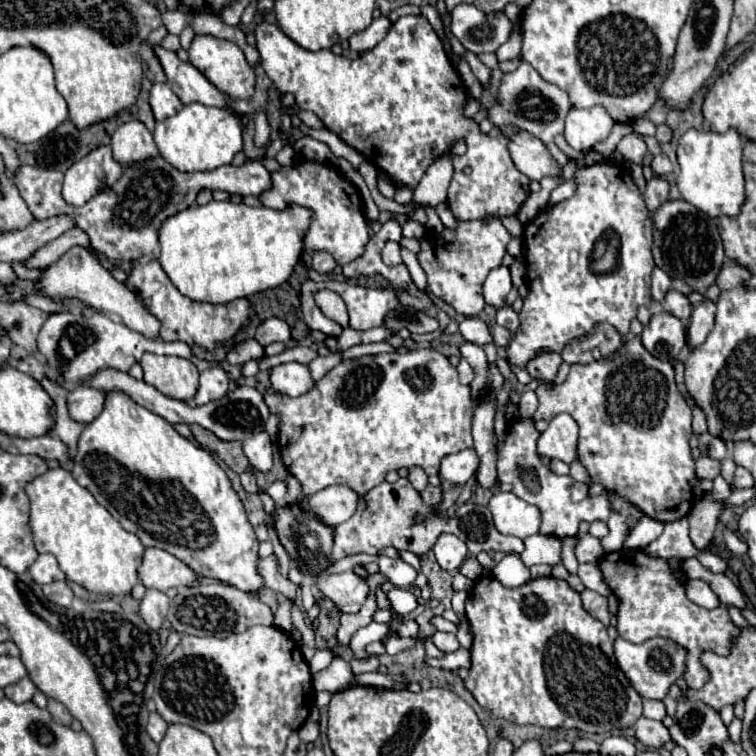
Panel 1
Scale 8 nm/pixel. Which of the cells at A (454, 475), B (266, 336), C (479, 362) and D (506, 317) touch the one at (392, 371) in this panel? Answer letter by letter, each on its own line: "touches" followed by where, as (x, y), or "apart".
A: touches (449, 454)
B: apart
C: touches (470, 395)
D: apart

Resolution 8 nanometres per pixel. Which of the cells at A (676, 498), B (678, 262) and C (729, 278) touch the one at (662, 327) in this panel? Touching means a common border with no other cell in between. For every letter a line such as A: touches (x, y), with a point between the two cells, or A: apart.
A: touches (652, 353)
B: apart
C: apart

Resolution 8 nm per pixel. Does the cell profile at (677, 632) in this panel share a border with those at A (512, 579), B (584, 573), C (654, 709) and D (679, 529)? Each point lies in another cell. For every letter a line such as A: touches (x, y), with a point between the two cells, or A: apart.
A: apart
B: touches (605, 578)
C: apart
D: touches (653, 557)

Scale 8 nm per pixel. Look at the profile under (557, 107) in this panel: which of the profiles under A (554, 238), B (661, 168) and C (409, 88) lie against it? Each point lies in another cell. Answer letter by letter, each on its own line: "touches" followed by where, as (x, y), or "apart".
A: apart
B: apart
C: touches (509, 126)

